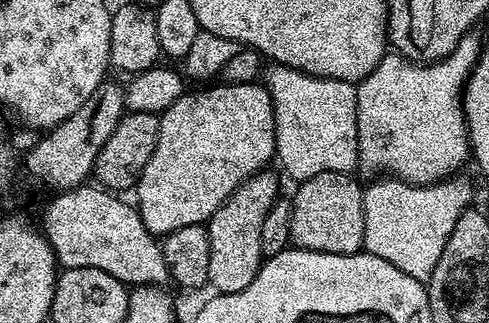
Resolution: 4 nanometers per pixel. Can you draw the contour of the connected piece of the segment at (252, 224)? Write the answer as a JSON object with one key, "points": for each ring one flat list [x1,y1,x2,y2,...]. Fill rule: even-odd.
{"points":[[272,170,255,172,242,186,218,206,218,210,206,221,210,238,210,274,208,284,216,287,217,293,246,290,258,274,265,259,262,250,262,222,270,214,270,206,281,195,280,184]]}

